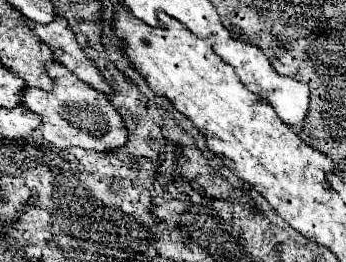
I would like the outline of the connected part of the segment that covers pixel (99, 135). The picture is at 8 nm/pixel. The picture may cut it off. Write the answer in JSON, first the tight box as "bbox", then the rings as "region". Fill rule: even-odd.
{"bbox":[23,63,127,153],"region":[[[47,63],[45,65],[49,77],[55,79],[53,91],[41,91],[35,87],[25,87],[23,105],[37,113],[41,117],[41,135],[45,135],[45,143],[51,143],[59,149],[81,147],[81,149],[93,149],[99,153],[105,151],[117,151],[127,141],[127,127],[123,123],[123,117],[117,113],[115,107],[111,107],[109,99],[77,79],[73,71],[67,67],[57,67]]]}

